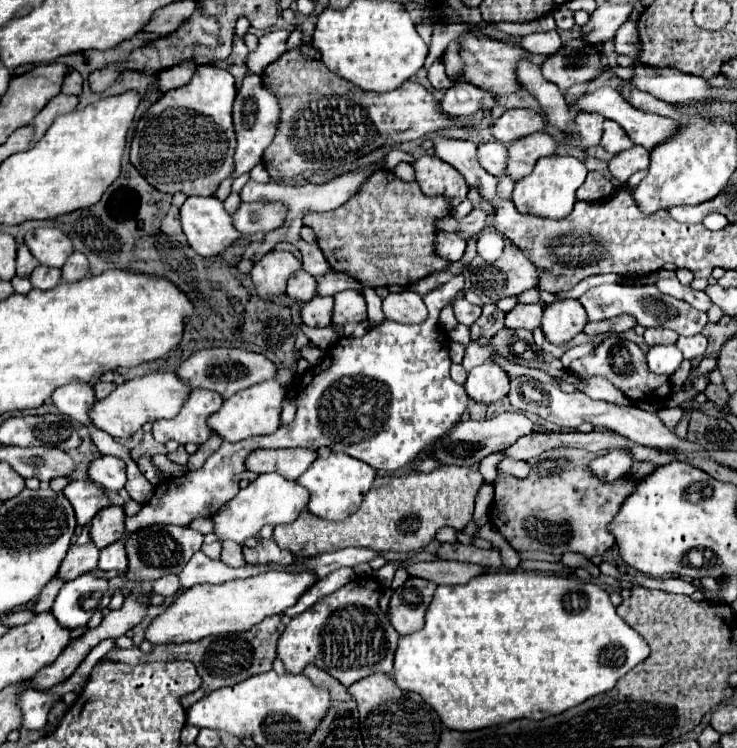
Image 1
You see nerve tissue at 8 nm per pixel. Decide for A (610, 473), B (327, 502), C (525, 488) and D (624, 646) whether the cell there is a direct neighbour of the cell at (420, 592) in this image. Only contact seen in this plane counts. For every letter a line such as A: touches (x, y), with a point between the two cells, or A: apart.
A: apart
B: apart
C: apart
D: touches (424, 615)

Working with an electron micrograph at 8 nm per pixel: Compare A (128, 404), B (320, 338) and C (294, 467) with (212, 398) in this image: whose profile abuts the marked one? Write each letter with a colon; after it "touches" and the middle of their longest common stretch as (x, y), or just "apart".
A: touches (177, 412)
B: apart
C: apart

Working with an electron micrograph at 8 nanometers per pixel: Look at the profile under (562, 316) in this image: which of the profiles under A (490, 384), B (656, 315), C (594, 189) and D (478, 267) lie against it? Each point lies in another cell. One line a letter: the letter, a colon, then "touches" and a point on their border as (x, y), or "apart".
A: apart
B: touches (584, 309)
C: apart
D: apart

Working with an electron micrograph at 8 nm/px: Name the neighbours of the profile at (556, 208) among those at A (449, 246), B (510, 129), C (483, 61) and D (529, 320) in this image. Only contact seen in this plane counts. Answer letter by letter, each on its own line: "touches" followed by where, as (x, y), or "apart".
A: apart
B: apart
C: apart
D: apart

